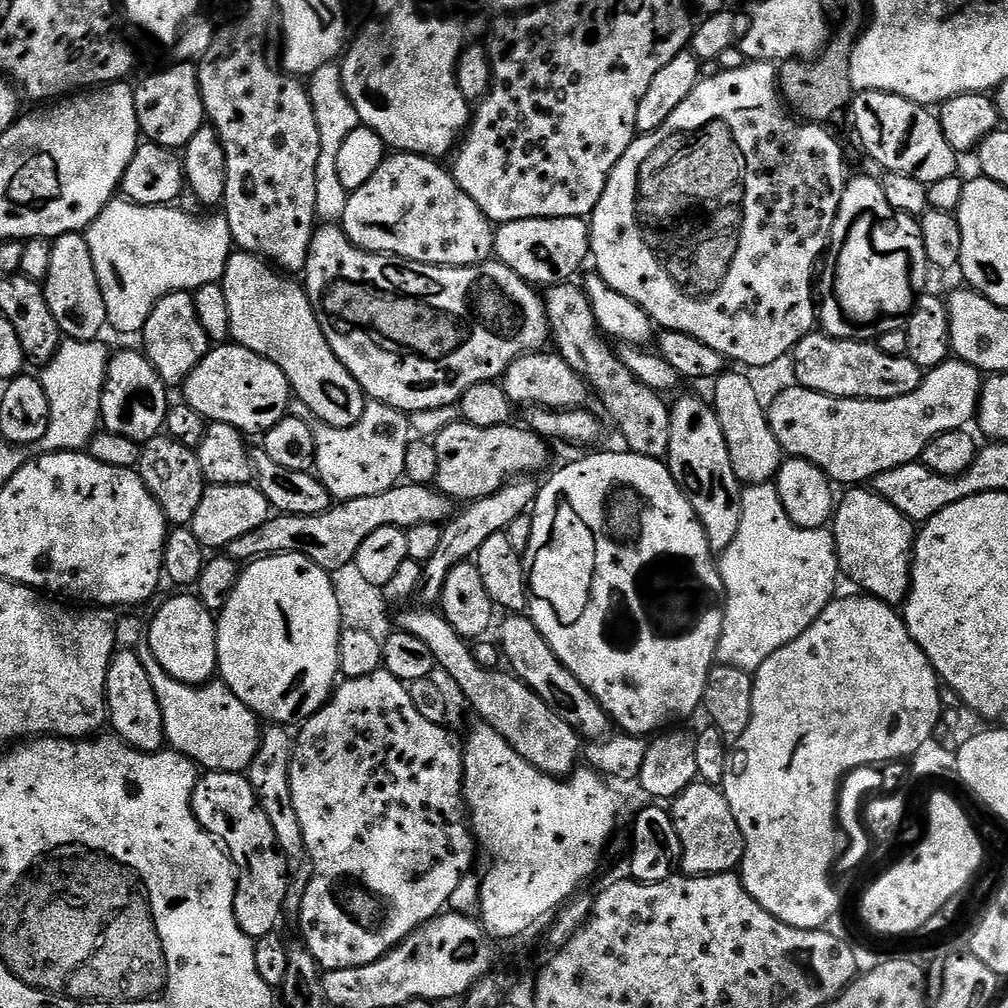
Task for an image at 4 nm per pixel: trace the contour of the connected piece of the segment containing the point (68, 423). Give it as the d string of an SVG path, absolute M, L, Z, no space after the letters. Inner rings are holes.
M65 339L58 354L43 365L38 379L44 383L46 398L50 402L50 426L38 441L41 453L78 452L87 449L100 424L102 390L108 377L110 348L99 339L76 341Z

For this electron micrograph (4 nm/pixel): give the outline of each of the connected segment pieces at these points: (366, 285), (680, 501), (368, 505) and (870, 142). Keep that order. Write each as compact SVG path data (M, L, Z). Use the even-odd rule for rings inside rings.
M321 223L312 233L310 242L310 254L302 273L304 291L307 292L314 314L322 326L322 334L326 334L326 342L330 342L330 350L350 370L350 374L358 382L365 397L371 398L380 404L388 404L397 408L399 412L409 414L414 411L430 411L440 407L459 405L472 386L488 381L499 381L505 370L520 356L527 352L539 352L549 343L548 316L544 313L541 297L536 297L537 289L519 276L514 270L510 270L505 264L489 262L487 264L475 264L465 268L439 268L429 264L419 264L409 260L399 260L396 256L385 256L374 252L364 252L358 246L350 242L343 227L336 224Z
M631 450L624 452L596 452L593 456L584 456L565 468L560 468L537 491L534 507L531 509L532 533L530 546L522 553L522 559L528 577L527 615L538 626L542 638L554 650L554 654L594 694L594 698L606 710L609 721L616 724L621 733L641 738L651 737L667 724L675 720L684 720L692 716L704 703L706 678L714 667L716 647L724 625L724 583L717 557L706 542L695 510L690 506L684 491L674 482L667 463L655 456L643 456Z
M401 482L390 490L382 490L382 494L370 494L366 498L354 498L333 503L332 507L322 514L313 516L273 515L262 526L258 526L258 530L250 530L250 534L242 534L242 538L234 538L234 542L228 544L226 554L231 560L237 562L251 562L259 560L261 556L274 556L282 552L300 552L306 558L310 558L310 562L322 566L331 574L339 567L355 561L358 546L362 546L362 542L366 542L366 538L370 538L370 534L374 534L374 530L383 528L407 530L423 524L443 525L453 515L453 512L453 501L435 487Z
M856 92L850 105L852 124L860 135L867 159L880 164L884 172L907 174L929 185L957 175L958 153L946 142L937 113L889 92Z

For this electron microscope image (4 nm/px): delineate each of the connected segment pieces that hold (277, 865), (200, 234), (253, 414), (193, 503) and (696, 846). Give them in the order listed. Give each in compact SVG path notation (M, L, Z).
M208 770L197 779L192 791L192 812L196 820L211 836L215 836L222 845L228 857L232 860L232 867L236 869L236 897L234 898L234 914L238 918L238 926L253 941L266 934L277 931L276 923L280 920L280 911L284 908L284 898L288 894L288 862L280 852L280 847L274 838L274 826L270 826L270 818L262 810L254 790L250 786L247 775L236 770Z
M113 198L110 203L102 210L102 214L98 214L98 218L94 218L94 222L86 229L86 237L90 248L90 256L93 258L94 270L97 272L98 286L101 288L102 298L105 299L106 318L108 319L107 327L116 332L125 332L126 335L132 336L143 333L146 322L150 318L150 314L154 310L154 306L162 298L166 298L172 292L190 292L206 286L207 284L218 284L223 281L224 271L226 270L226 262L232 256L234 245L232 235L230 234L230 226L228 220L223 214L216 214L208 220L208 224L203 224L198 217L188 217L186 213L179 212L176 206L145 206L143 204L133 204L127 198Z
M235 342L209 347L202 362L198 362L184 380L182 391L183 403L198 410L205 421L225 423L243 434L269 432L288 415L290 389L286 374L282 374L274 362Z
M166 434L158 435L153 440L143 441L138 471L142 482L148 487L160 509L164 511L164 518L169 525L191 525L206 487L197 449L182 446L182 442L171 440Z
M703 782L689 785L671 801L670 815L676 833L680 839L680 855L678 864L690 876L717 876L719 872L732 872L739 869L744 858L744 839L738 830L738 822L734 818L734 810L730 810L730 802L726 802L723 791L719 787Z

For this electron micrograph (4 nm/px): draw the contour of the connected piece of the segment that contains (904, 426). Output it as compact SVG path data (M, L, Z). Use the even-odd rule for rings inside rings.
M949 358L924 372L924 381L914 394L889 400L834 398L791 387L782 389L767 405L780 449L789 457L814 462L831 481L860 486L886 470L917 463L934 438L967 429L980 407L982 373L965 360Z

